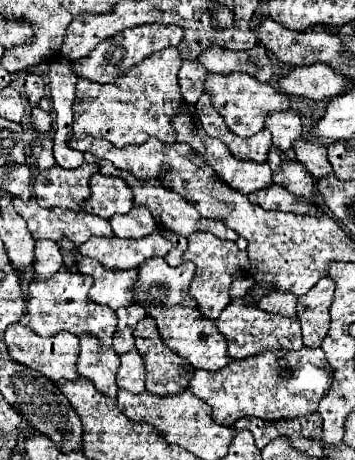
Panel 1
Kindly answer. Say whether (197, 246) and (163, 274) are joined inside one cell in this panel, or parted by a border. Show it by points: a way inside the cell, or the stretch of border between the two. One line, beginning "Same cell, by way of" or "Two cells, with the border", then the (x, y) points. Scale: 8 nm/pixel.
Two cells, with the border (183, 260), (191, 261), (196, 268), (190, 285), (190, 295), (196, 300), (204, 317), (216, 320)

